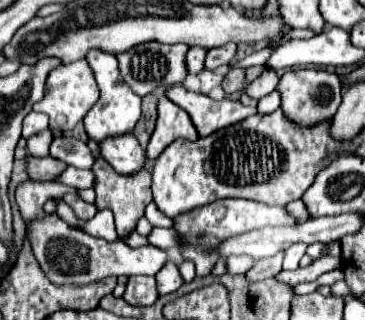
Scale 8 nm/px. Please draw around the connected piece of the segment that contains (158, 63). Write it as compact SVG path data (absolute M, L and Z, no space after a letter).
M144 43L140 47L134 47L134 51L126 51L124 55L118 55L120 63L120 73L124 81L132 87L132 91L140 97L152 93L160 85L170 87L176 83L182 83L188 75L186 69L186 53L190 47L184 47L182 43L178 45L164 45L164 43Z

